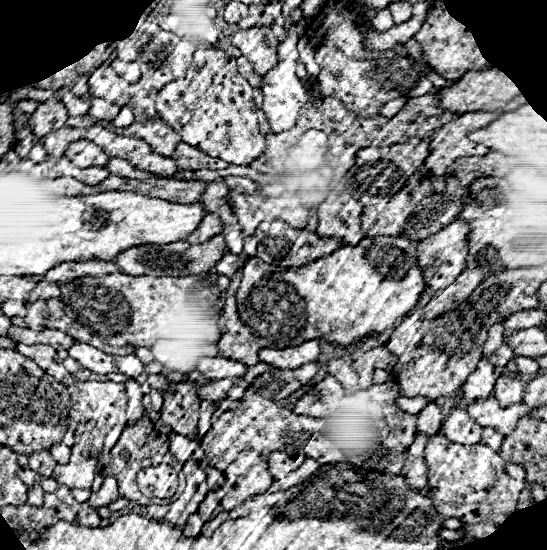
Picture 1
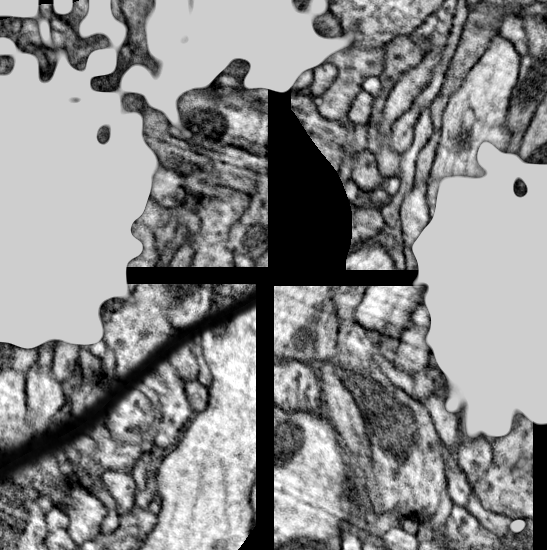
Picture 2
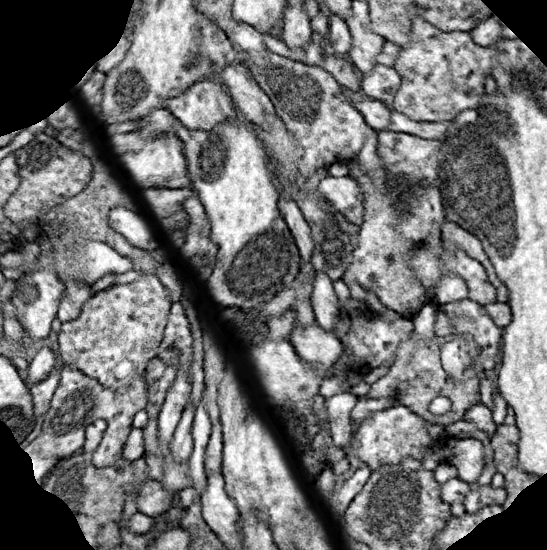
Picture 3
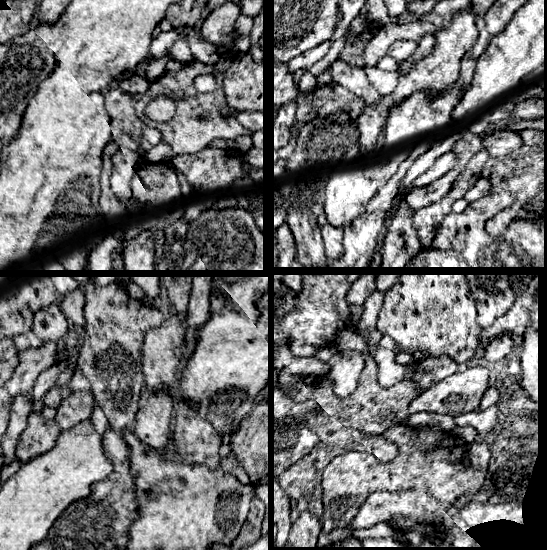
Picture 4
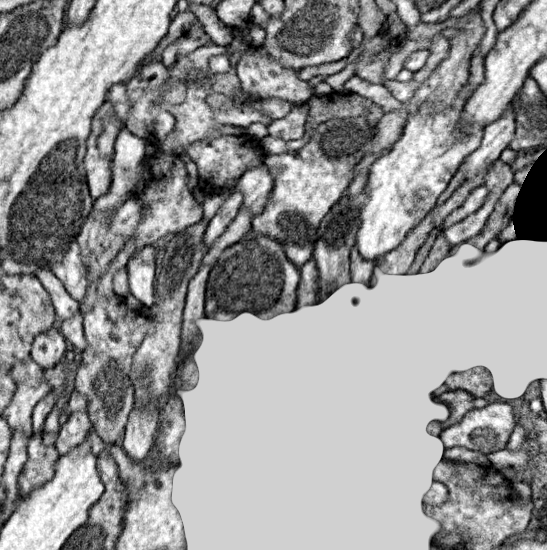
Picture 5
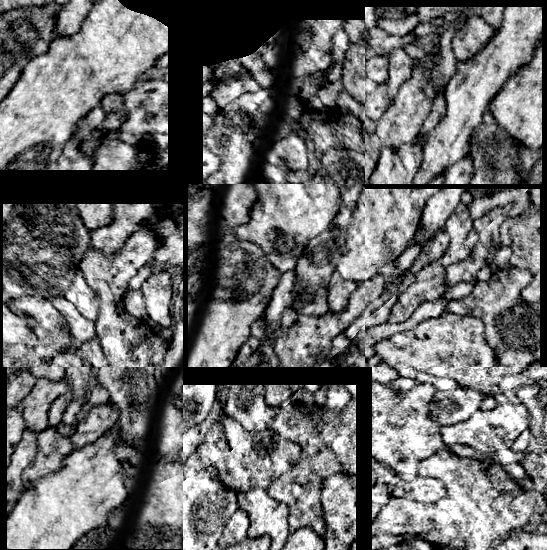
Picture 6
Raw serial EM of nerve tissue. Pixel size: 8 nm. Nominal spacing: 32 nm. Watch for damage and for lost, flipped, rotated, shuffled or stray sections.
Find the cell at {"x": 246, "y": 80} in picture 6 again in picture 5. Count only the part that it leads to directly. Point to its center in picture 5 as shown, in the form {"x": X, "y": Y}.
{"x": 187, "y": 45}

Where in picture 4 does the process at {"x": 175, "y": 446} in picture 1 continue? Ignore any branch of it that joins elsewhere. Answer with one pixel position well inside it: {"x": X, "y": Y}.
{"x": 157, "y": 155}

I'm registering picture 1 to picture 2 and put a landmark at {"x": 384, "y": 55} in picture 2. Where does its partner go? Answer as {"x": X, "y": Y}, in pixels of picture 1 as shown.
{"x": 155, "y": 122}

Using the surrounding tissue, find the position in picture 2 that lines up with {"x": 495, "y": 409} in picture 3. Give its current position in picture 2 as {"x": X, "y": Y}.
{"x": 142, "y": 487}

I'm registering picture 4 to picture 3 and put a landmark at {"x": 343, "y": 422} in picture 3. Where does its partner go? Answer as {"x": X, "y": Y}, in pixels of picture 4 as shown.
{"x": 280, "y": 119}

